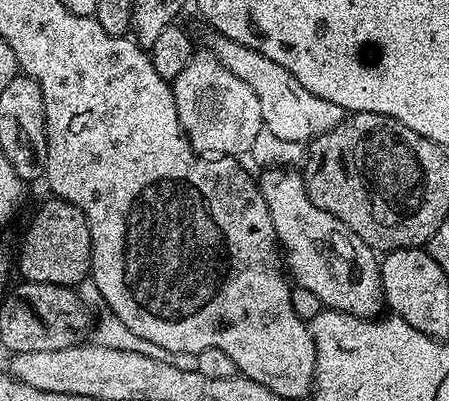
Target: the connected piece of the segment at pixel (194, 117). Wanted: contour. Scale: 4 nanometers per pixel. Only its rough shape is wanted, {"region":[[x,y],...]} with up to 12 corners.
{"region":[[211,52],[171,79],[192,149],[249,153],[258,96]]}

